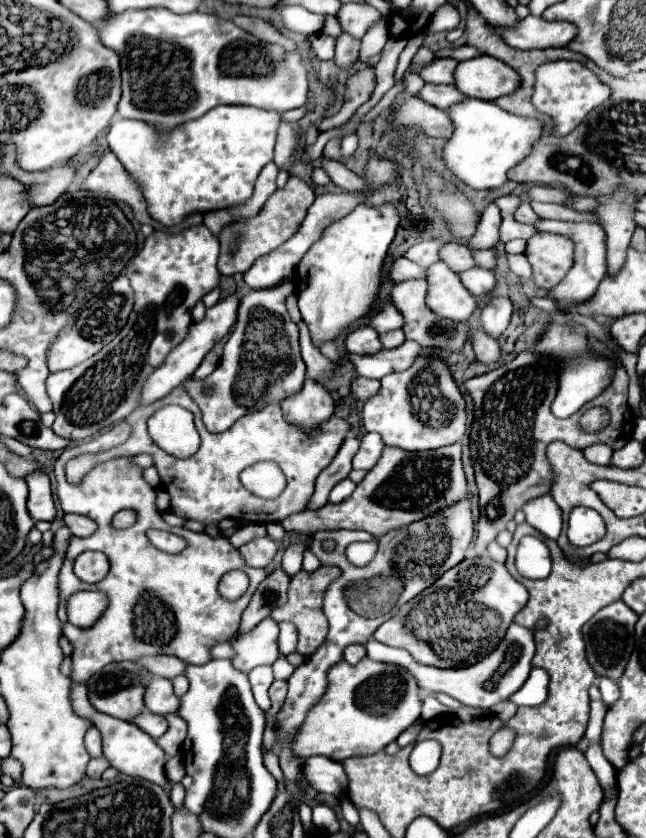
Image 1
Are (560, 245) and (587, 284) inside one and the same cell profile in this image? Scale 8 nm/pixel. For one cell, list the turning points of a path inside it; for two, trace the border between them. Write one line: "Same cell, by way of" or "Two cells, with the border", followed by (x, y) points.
Two cells, with the border (536, 231), (545, 231), (553, 234), (562, 234), (568, 236), (574, 242), (573, 265), (571, 266), (571, 269), (567, 272), (567, 275), (561, 280)

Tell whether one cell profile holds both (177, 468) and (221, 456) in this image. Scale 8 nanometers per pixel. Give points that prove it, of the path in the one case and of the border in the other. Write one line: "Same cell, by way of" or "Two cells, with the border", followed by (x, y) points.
Same cell, by way of (205, 477), (211, 458)

